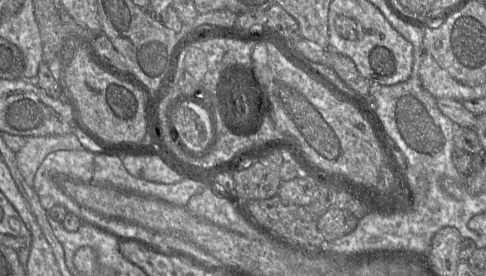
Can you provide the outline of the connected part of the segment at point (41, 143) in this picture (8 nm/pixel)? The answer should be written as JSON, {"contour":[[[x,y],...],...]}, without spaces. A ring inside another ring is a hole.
{"contour":[[[72,132],[64,135],[26,136],[24,146],[16,152],[18,168],[26,180],[33,186],[36,172],[46,155],[57,150],[84,149]]]}

